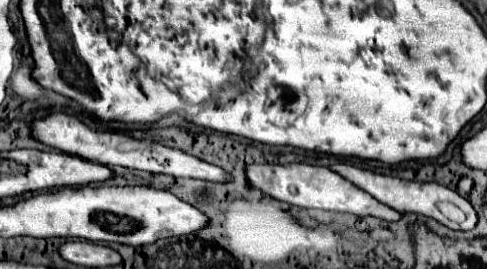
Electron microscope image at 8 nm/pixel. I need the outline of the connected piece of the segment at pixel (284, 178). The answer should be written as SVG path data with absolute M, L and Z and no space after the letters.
M249 164L245 166L245 176L249 184L263 194L299 206L299 208L319 208L319 210L331 210L331 212L349 212L355 216L375 216L387 222L395 222L401 218L401 214L367 192L359 190L339 174L335 174L329 168L323 166L313 166L313 164Z

